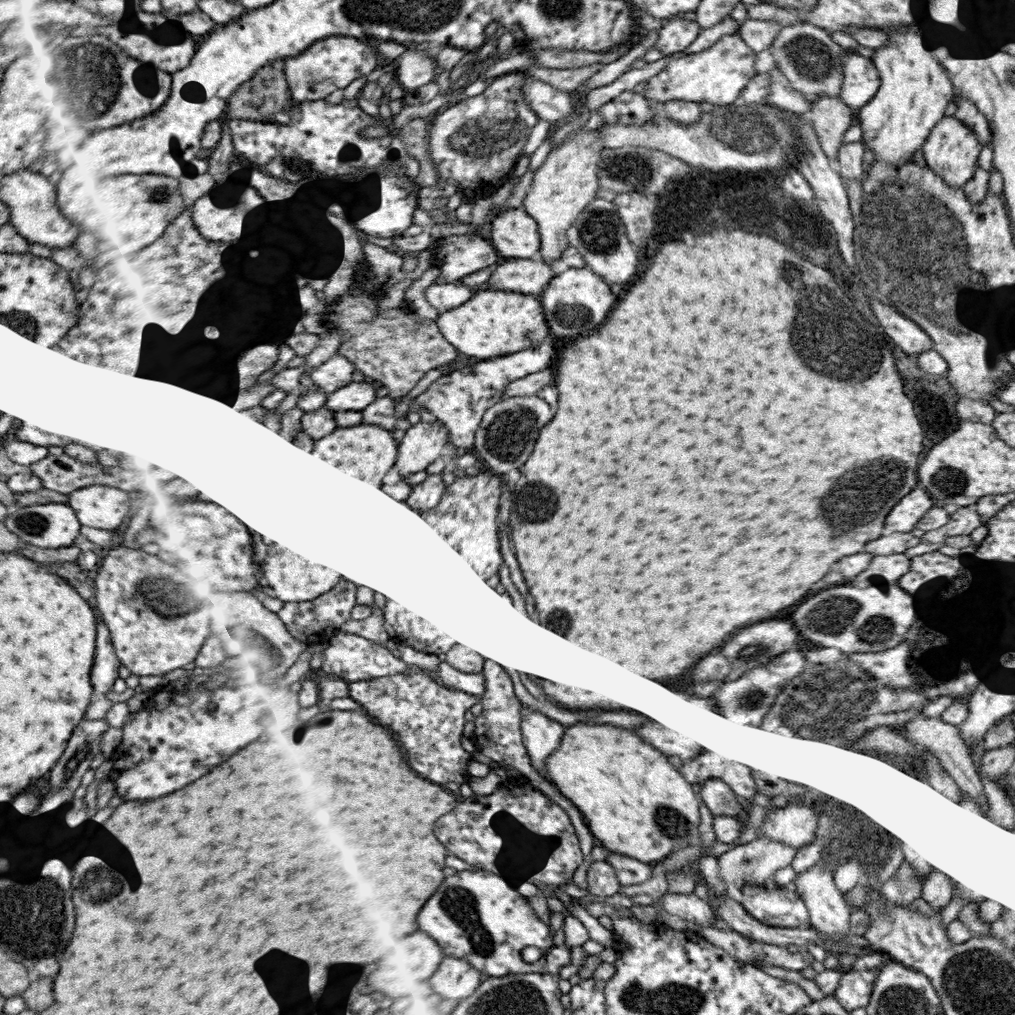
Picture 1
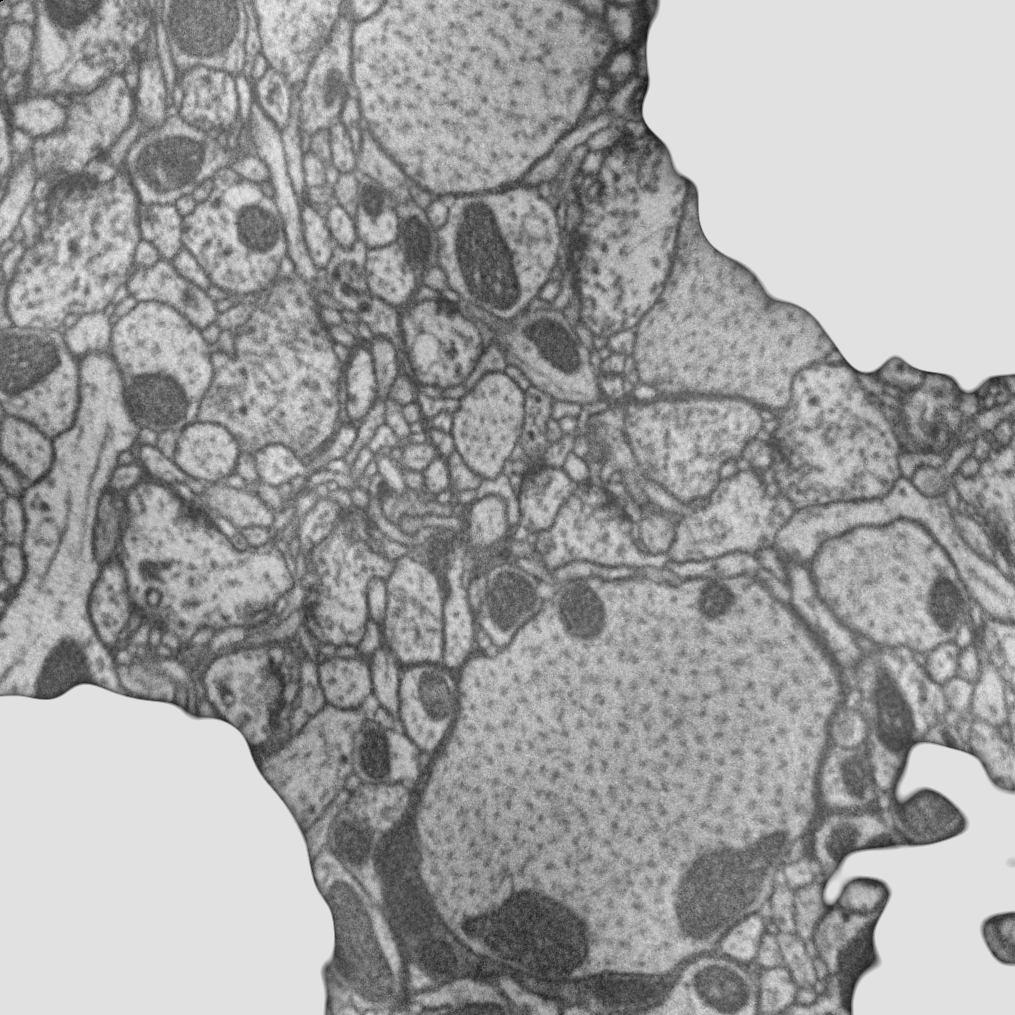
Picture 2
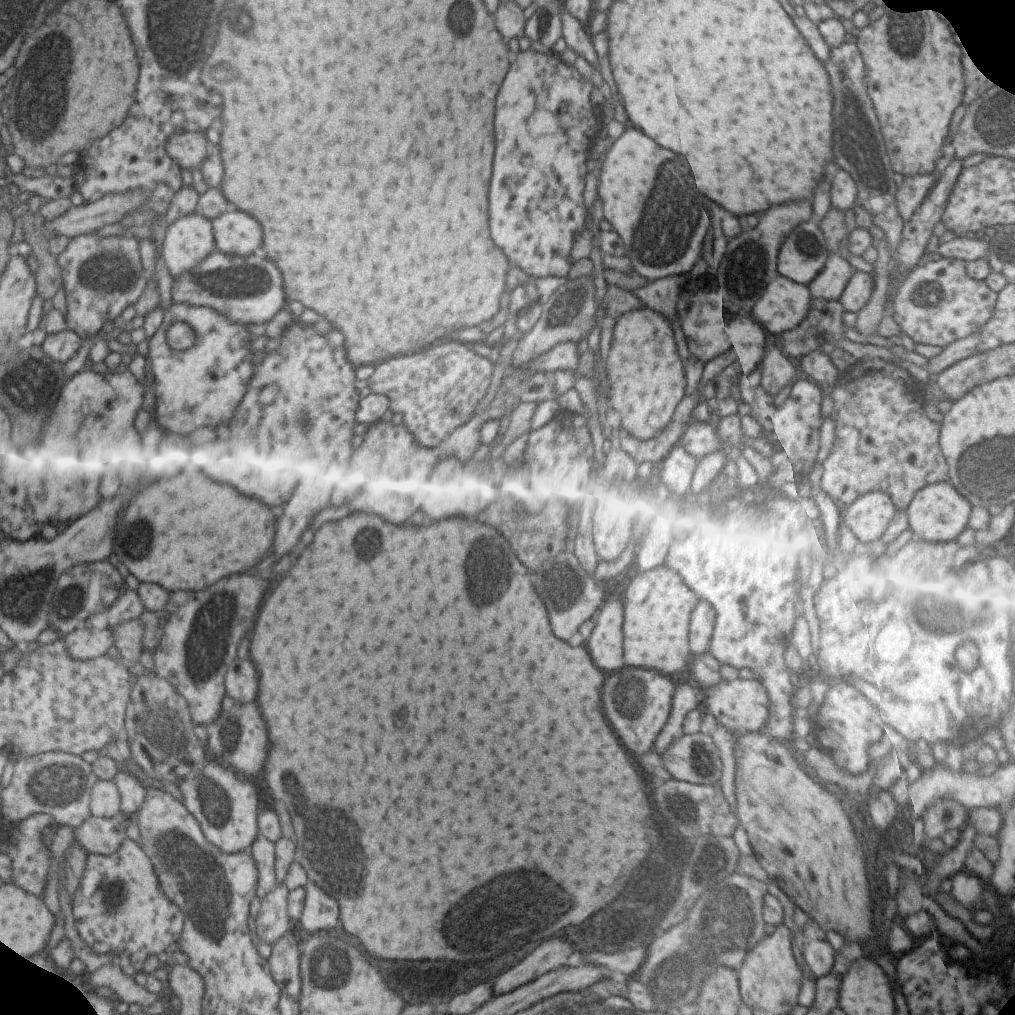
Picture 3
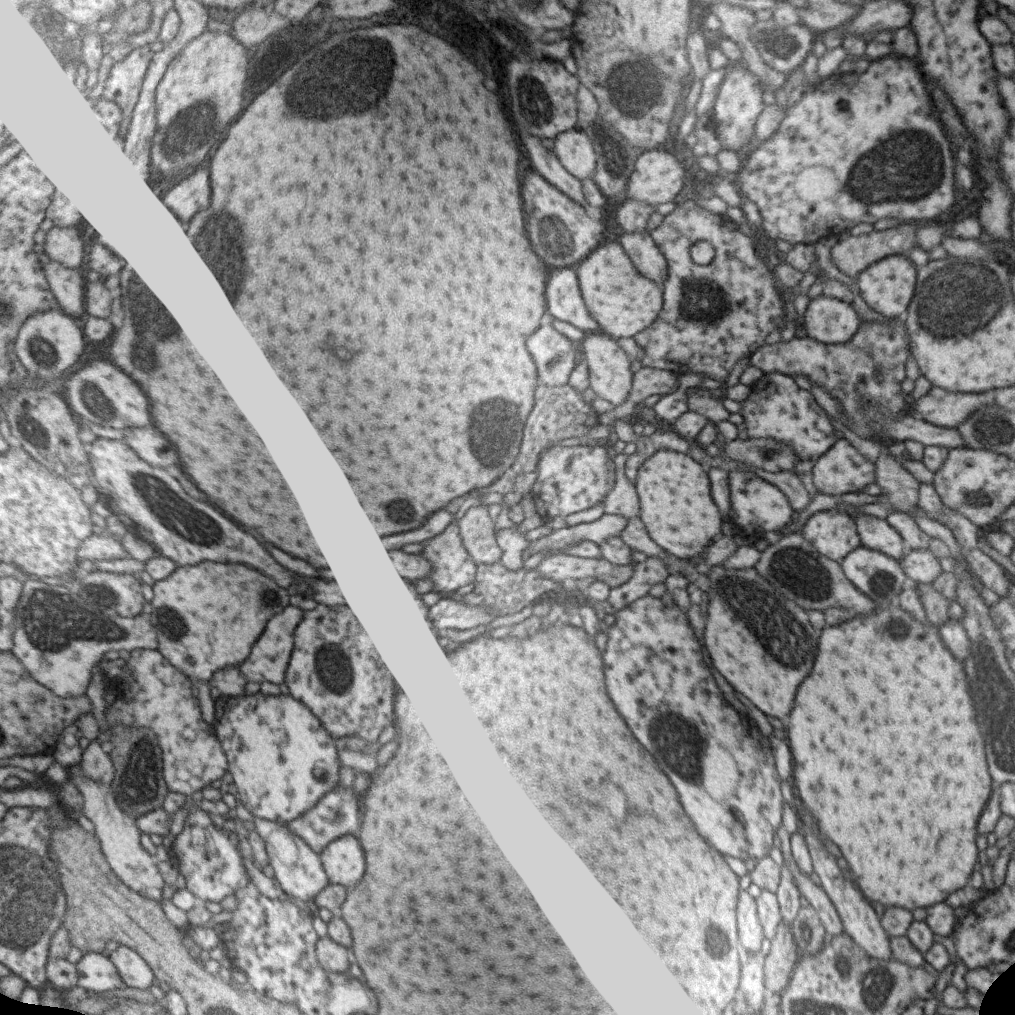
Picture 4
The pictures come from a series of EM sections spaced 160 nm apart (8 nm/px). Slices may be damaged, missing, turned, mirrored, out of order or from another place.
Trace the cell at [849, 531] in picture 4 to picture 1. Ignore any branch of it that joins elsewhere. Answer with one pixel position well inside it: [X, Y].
[98, 508]

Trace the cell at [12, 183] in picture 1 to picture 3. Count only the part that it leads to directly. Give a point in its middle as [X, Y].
[980, 368]

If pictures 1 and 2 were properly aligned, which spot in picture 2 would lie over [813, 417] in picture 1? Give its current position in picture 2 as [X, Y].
[599, 884]

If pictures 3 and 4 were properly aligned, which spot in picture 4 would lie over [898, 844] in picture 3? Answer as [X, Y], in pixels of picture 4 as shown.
[722, 20]

